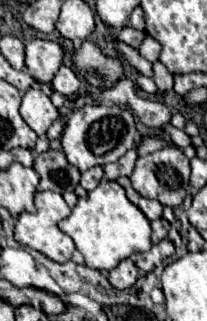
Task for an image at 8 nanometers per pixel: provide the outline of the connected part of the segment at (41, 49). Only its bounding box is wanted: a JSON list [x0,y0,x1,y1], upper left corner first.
[24,38,64,84]

